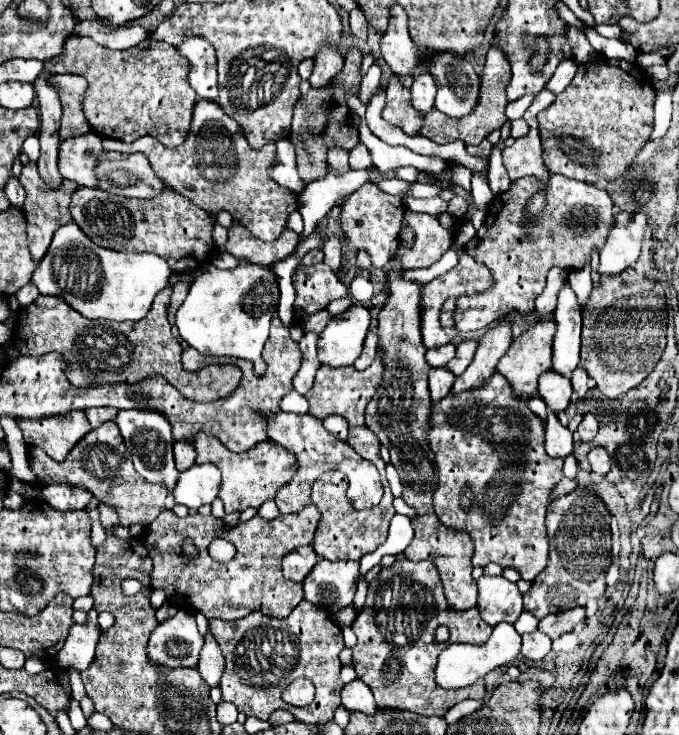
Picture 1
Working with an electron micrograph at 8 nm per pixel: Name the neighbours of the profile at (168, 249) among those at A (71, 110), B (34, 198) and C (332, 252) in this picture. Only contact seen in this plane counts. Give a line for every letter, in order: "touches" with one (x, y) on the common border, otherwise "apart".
A: apart
B: touches (69, 204)
C: apart

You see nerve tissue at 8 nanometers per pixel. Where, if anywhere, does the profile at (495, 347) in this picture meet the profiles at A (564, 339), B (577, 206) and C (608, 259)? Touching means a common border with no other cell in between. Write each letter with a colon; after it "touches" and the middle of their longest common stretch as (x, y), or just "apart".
A: apart
B: touches (498, 322)
C: apart

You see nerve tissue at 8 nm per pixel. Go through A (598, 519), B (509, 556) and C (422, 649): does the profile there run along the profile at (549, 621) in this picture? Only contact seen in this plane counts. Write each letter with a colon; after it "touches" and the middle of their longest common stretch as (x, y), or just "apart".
A: touches (555, 612)
B: apart
C: apart

